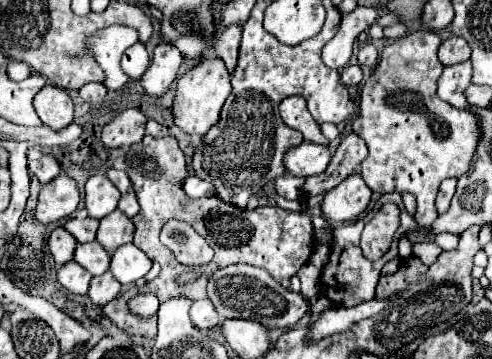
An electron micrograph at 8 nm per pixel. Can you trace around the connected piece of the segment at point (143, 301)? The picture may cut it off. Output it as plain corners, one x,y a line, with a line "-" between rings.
139,293
127,304
129,304
129,312
141,320
151,320
159,308
159,300
151,293

